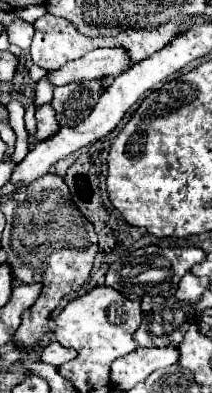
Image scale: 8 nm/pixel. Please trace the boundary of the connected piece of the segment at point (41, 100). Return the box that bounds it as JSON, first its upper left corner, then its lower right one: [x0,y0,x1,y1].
[36,75,54,107]

